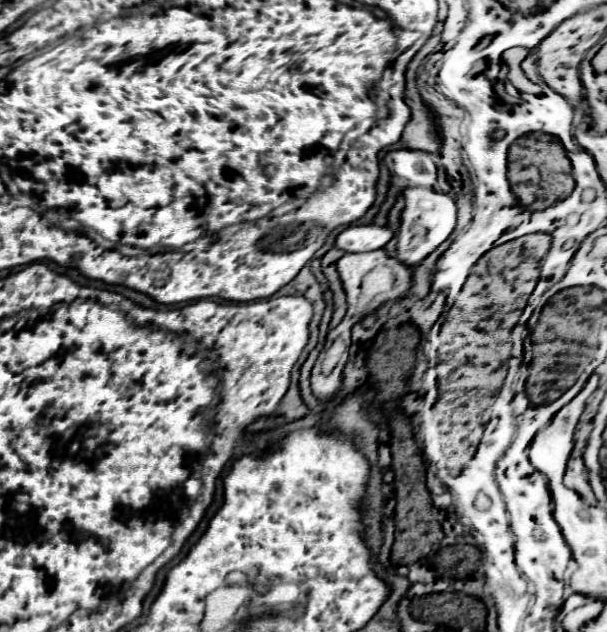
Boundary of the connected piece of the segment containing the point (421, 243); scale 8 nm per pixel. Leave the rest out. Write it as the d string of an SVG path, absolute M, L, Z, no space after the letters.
M407 186L403 190L405 196L405 208L401 212L401 226L397 232L397 260L405 264L415 264L423 258L427 258L441 242L449 238L449 234L455 228L455 218L457 218L457 206L455 200L447 194L427 190L427 188L417 188L417 186Z

